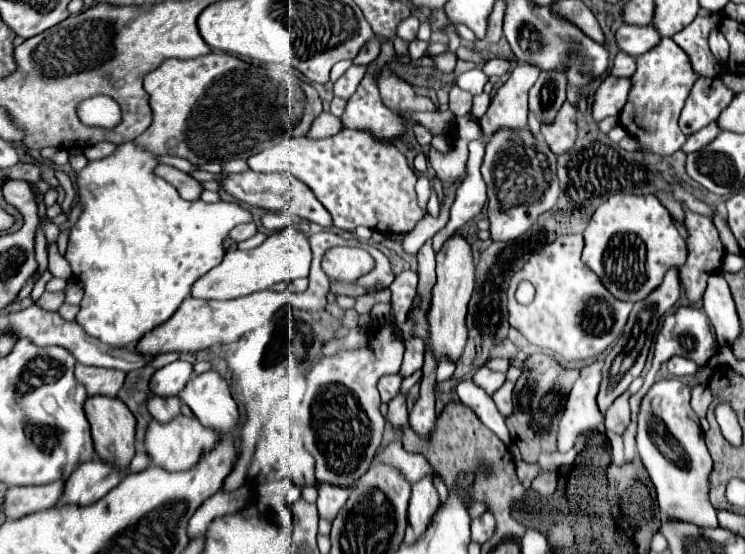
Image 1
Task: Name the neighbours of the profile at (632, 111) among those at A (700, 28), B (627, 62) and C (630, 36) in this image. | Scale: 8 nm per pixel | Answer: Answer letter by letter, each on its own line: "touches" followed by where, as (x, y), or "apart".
A: touches (686, 54)
B: touches (636, 67)
C: touches (650, 49)

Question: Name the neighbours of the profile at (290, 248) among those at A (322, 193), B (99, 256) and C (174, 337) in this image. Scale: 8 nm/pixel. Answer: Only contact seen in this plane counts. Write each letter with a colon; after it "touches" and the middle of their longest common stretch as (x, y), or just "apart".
A: apart
B: touches (206, 272)
C: touches (225, 299)

